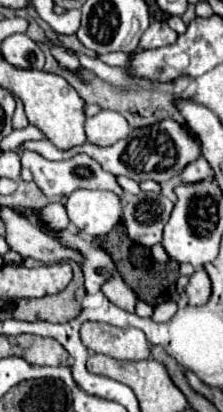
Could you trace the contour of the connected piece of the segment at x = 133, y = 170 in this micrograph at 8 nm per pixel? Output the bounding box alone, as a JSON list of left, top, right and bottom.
[19,119,201,183]

